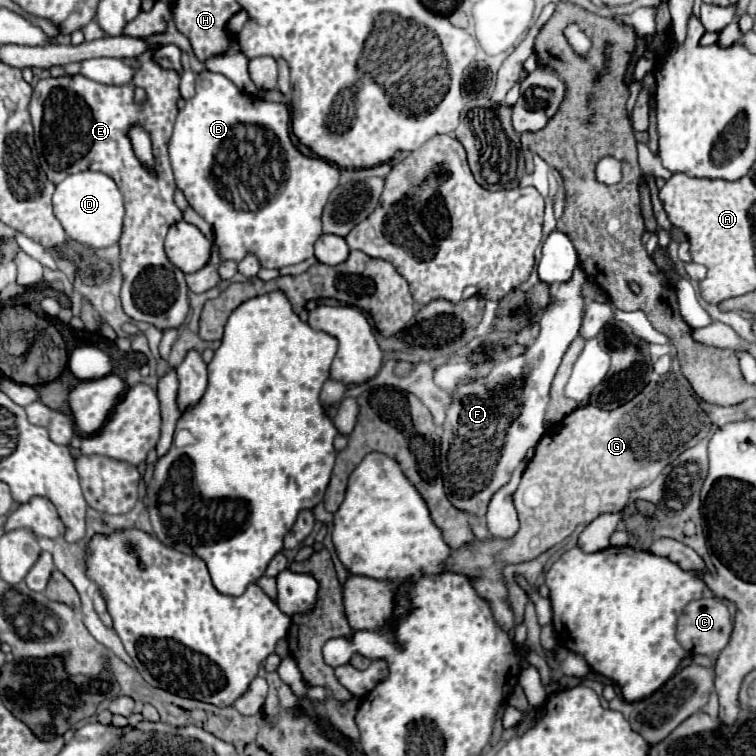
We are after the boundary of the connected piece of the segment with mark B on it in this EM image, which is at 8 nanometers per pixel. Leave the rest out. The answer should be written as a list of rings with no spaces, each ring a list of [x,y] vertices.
[[[202,71],[196,77],[196,95],[178,111],[168,143],[176,185],[184,191],[194,211],[214,229],[214,243],[222,261],[242,261],[254,255],[262,267],[280,269],[302,263],[314,255],[314,243],[322,235],[320,215],[328,195],[336,189],[340,167],[324,159],[302,155],[288,135],[290,113],[284,103],[270,103],[242,93],[224,75]]]

